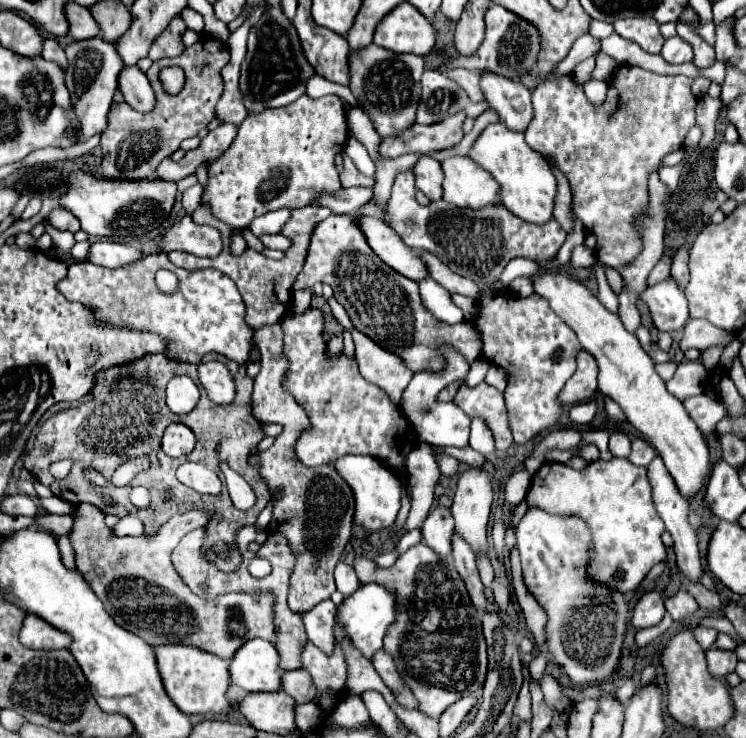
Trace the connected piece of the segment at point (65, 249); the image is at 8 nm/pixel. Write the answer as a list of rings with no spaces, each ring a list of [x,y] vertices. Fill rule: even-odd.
[[[44,220],[46,224],[46,232],[52,236],[52,250],[56,252],[56,256],[62,260],[62,262],[68,262],[72,260],[72,246],[76,244],[74,240],[74,234],[72,232],[60,232],[60,230],[52,230],[52,226],[48,226],[48,222]]]

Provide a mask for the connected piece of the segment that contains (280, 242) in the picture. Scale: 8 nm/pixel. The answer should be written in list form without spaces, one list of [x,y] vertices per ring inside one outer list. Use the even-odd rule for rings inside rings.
[[[264,234],[262,240],[264,240],[266,248],[274,248],[274,250],[286,250],[288,248],[288,238],[284,238],[282,234]]]

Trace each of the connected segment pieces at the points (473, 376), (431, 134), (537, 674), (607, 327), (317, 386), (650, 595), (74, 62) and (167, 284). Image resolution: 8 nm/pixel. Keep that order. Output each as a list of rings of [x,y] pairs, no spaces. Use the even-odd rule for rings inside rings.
[[[478,357],[470,364],[470,370],[466,377],[466,384],[468,386],[477,386],[483,382],[491,363]]]
[[[454,114],[452,118],[446,118],[440,124],[430,124],[430,126],[414,124],[400,138],[384,138],[380,150],[384,156],[400,156],[408,152],[428,154],[454,148],[464,138],[462,134],[464,118],[466,114]]]
[[[542,650],[538,656],[532,658],[528,670],[530,670],[530,674],[534,676],[534,680],[540,680],[540,678],[542,678],[542,672],[544,672],[546,664],[548,664],[548,652],[546,652],[546,650]]]
[[[566,274],[542,276],[536,280],[534,290],[550,302],[552,310],[576,332],[582,348],[596,358],[600,366],[598,390],[624,410],[628,422],[640,434],[644,434],[646,440],[662,456],[682,496],[692,498],[694,492],[700,490],[708,474],[708,448],[698,426],[686,414],[682,402],[668,394],[662,378],[654,370],[652,358],[642,348],[640,340],[630,334],[624,328],[622,320],[616,314],[608,312],[582,282],[576,282]]]
[[[308,308],[302,314],[292,314],[284,320],[282,330],[284,356],[288,360],[284,390],[294,396],[310,420],[310,428],[298,434],[296,458],[306,468],[318,468],[344,454],[364,454],[382,460],[404,480],[408,476],[406,458],[416,446],[416,434],[390,396],[362,378],[356,356],[346,356],[344,352],[338,356],[328,354],[322,312]]]
[[[646,592],[634,606],[634,612],[632,612],[632,624],[642,630],[642,628],[650,628],[650,626],[656,626],[662,616],[664,616],[666,608],[664,608],[664,598],[660,592]]]
[[[102,36],[88,38],[88,40],[74,40],[66,46],[68,56],[68,68],[66,68],[66,84],[70,90],[72,106],[82,122],[80,130],[80,142],[88,140],[92,134],[102,134],[106,130],[106,116],[112,104],[112,96],[118,88],[118,72],[122,64],[122,58],[112,42],[106,42]]]
[[[159,270],[155,280],[158,289],[165,294],[173,294],[178,289],[178,279],[176,275],[168,270]]]

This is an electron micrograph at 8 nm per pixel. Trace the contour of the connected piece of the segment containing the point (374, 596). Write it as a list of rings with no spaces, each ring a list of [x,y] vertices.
[[[378,584],[360,586],[354,594],[344,598],[336,614],[336,622],[344,628],[350,644],[358,652],[362,652],[362,656],[368,660],[372,660],[374,654],[382,648],[382,638],[386,634],[386,628],[394,622],[394,618],[396,618],[396,600],[388,590],[384,590],[384,586]]]

